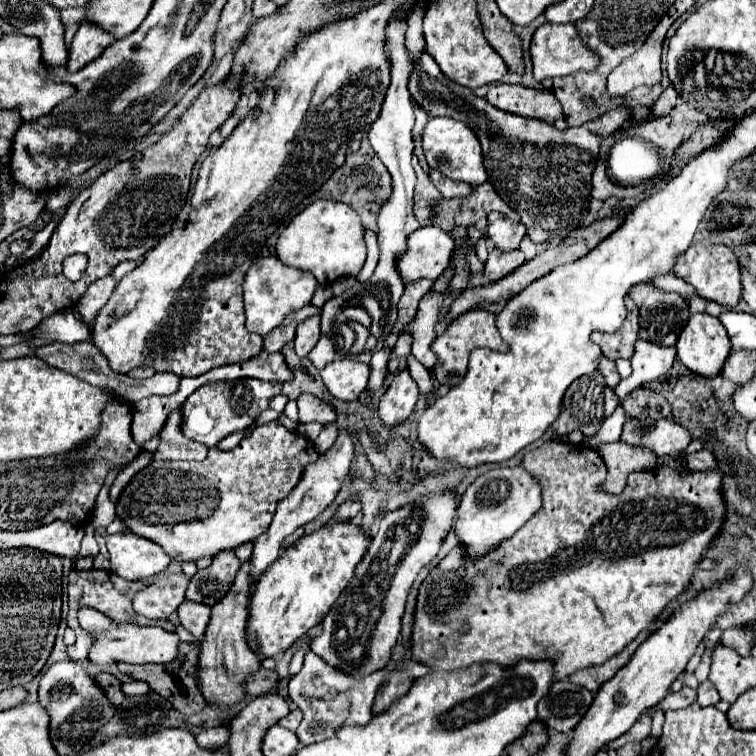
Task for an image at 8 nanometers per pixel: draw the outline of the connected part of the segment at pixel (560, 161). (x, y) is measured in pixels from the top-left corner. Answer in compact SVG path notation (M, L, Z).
M423 52L413 66L409 94L413 102L431 116L449 116L473 128L483 146L489 182L521 216L521 222L535 242L561 240L585 222L591 200L591 174L599 158L601 142L635 122L627 108L611 108L611 112L589 120L583 126L557 130L543 120L501 112L487 104L485 98L475 96L473 90L447 80L427 52Z

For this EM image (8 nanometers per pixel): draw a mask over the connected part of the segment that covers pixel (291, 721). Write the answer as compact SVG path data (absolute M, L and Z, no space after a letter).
M299 708L291 710L291 712L289 712L285 718L281 718L281 720L279 720L279 724L295 732L295 730L297 730L297 726L301 724L301 712L299 712Z

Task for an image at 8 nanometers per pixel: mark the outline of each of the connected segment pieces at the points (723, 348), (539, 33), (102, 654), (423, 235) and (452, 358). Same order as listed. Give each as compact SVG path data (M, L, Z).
M703 312L703 314L691 314L687 320L687 326L683 328L683 332L679 334L677 340L677 358L679 362L689 368L693 374L699 374L703 378L715 378L721 374L721 368L731 352L731 344L729 344L729 336L723 328L723 324L719 322L719 318Z
M549 22L539 26L533 34L531 60L533 60L533 76L537 82L545 78L567 76L581 68L597 68L599 64L599 56L581 42L575 24L549 24Z
M81 608L79 610L79 624L81 624L81 628L89 630L97 638L95 646L89 652L89 660L99 664L99 666L113 664L117 660L129 662L129 664L171 662L171 660L175 660L175 654L179 652L179 644L181 644L177 632L167 632L167 630L157 628L157 626L145 628L145 626L137 626L137 624L115 624L107 616L103 616L101 612L97 612L93 608Z
M423 226L423 228L415 230L411 234L411 238L407 238L407 250L395 258L395 266L397 266L397 272L399 272L401 280L403 282L413 282L413 280L427 278L427 280L435 282L445 272L445 268L449 266L453 248L455 248L453 238L437 226Z
M473 308L465 314L461 314L457 320L453 320L443 334L439 334L433 342L433 352L437 354L437 364L433 368L433 376L437 378L439 384L447 384L447 386L457 386L465 372L467 372L467 362L469 362L469 354L473 348L485 346L491 350L499 350L503 344L503 338L499 336L499 330L495 326L495 314L483 308Z

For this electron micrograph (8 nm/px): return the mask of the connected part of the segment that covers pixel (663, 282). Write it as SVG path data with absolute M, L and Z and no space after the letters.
M665 272L663 276L655 276L655 280L651 280L651 284L655 284L659 290L677 292L677 294L681 294L681 296L691 296L691 294L695 294L695 290L691 288L691 284L687 284L685 280L679 280L673 272Z

